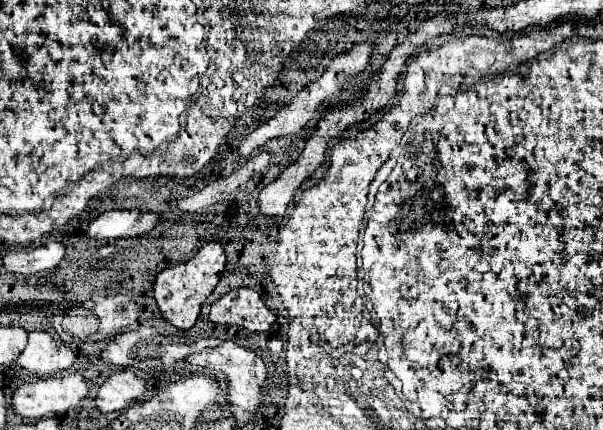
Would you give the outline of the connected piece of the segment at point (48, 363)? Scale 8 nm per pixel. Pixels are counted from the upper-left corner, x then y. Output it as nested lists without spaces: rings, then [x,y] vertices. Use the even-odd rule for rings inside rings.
[[[33,331],[33,333],[29,333],[29,343],[27,343],[25,351],[17,357],[17,365],[33,375],[53,375],[53,373],[69,369],[75,363],[75,359],[77,359],[77,355],[63,341],[53,339],[45,331]]]

